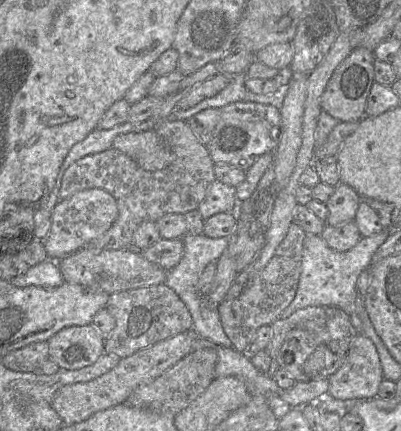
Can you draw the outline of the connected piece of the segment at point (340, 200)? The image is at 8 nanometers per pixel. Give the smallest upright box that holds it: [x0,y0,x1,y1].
[326,183,362,226]

